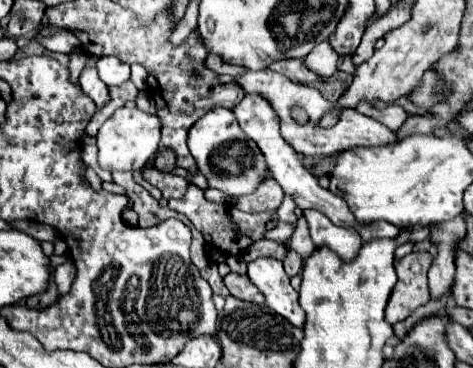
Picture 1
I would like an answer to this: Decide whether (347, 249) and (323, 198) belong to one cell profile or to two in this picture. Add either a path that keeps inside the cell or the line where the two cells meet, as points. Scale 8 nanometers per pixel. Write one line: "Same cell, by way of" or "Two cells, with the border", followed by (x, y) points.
Two cells, with the border (304, 210), (320, 211), (320, 214), (326, 215), (335, 225), (357, 230), (362, 242)

